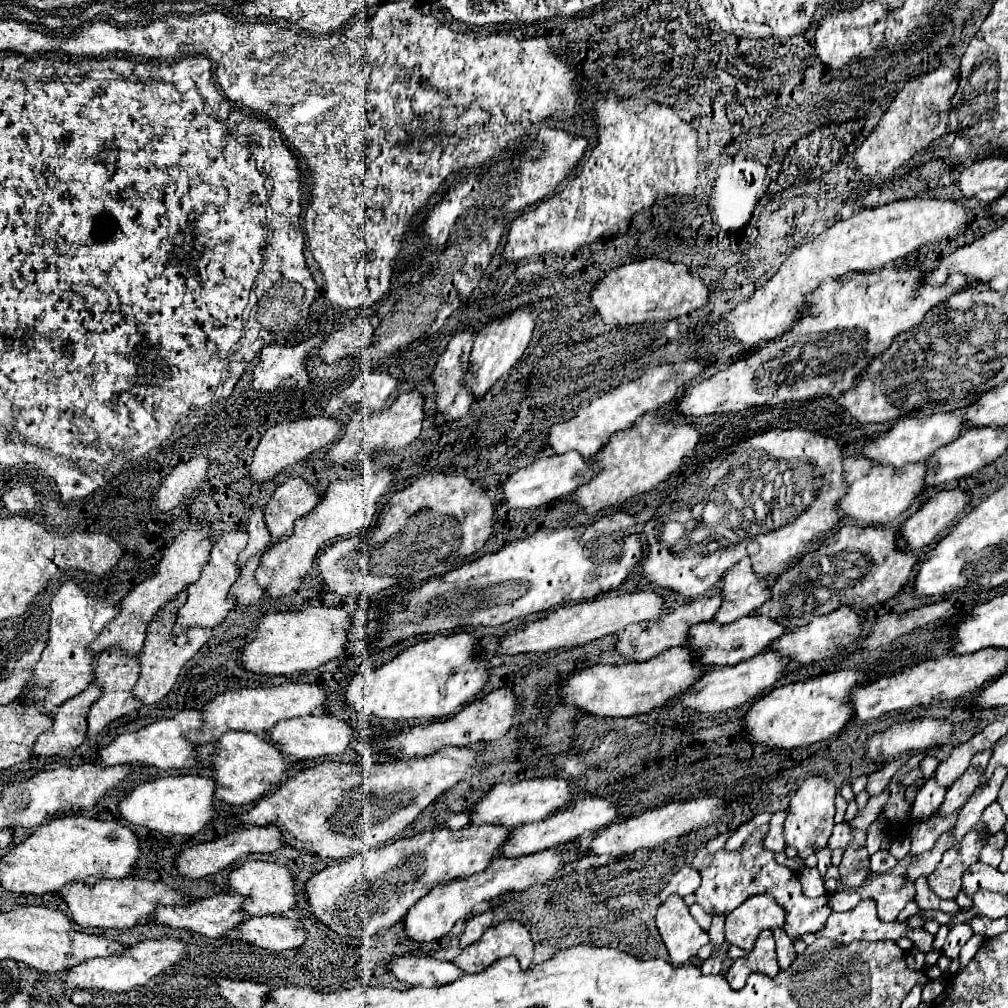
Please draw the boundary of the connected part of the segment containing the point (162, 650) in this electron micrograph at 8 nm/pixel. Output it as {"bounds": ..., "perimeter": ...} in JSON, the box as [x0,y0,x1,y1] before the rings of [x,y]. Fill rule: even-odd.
{"bounds":[133,591,211,705],"perimeter":[[[185,591],[179,597],[175,597],[165,609],[161,609],[161,613],[157,613],[157,617],[153,617],[153,621],[149,623],[143,651],[137,657],[139,659],[139,665],[141,665],[141,673],[139,673],[137,685],[133,687],[133,697],[139,699],[143,705],[153,705],[153,703],[161,701],[171,691],[171,687],[173,687],[173,683],[175,683],[181,667],[211,637],[211,631],[209,629],[189,629],[181,637],[171,637],[171,629],[173,629],[173,623],[177,619],[177,611],[183,605],[183,597],[185,597]]]}

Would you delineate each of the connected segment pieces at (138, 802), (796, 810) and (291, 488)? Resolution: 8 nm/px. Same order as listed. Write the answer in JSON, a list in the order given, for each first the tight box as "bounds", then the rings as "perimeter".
[{"bounds":[121,775,217,835],"perimeter":[[[179,775],[155,779],[151,783],[135,787],[131,795],[123,799],[121,811],[127,821],[149,827],[153,831],[171,835],[195,835],[217,817],[215,791],[217,791],[215,779],[203,775]]]},{"bounds":[783,777,835,859],"perimeter":[[[809,777],[801,783],[797,793],[793,795],[789,809],[787,809],[787,819],[783,827],[783,835],[789,847],[795,847],[801,859],[807,859],[811,853],[817,853],[819,849],[827,847],[827,841],[833,831],[833,815],[835,815],[835,787],[819,777]]]},{"bounds":[265,477,319,543],"perimeter":[[[291,477],[275,489],[265,505],[265,525],[271,533],[271,541],[279,543],[293,533],[293,521],[311,513],[319,503],[319,497],[311,485],[301,477]]]}]

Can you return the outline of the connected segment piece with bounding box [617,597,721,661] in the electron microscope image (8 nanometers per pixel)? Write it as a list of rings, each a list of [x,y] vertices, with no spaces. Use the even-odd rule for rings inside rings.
[[[703,597],[703,599],[691,601],[691,603],[675,609],[673,613],[665,613],[659,619],[643,621],[643,623],[637,623],[637,625],[629,625],[623,633],[619,633],[617,649],[623,653],[623,657],[627,657],[631,661],[649,661],[649,659],[657,657],[657,655],[661,655],[665,649],[685,645],[689,641],[691,627],[699,625],[699,623],[713,621],[713,617],[717,615],[719,607],[721,607],[721,597]]]

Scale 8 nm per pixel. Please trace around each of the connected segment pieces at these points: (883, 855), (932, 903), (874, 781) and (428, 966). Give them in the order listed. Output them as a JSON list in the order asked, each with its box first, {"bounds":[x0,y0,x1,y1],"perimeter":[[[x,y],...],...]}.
[{"bounds":[870,851,897,874],"perimeter":[[[878,851],[870,856],[870,869],[875,874],[884,873],[897,864],[897,860],[888,851]]]},{"bounds":[915,879,961,913],"perimeter":[[[917,879],[915,881],[915,891],[917,891],[917,895],[915,895],[915,903],[919,905],[919,909],[941,909],[941,911],[949,911],[949,913],[961,913],[961,909],[959,909],[959,905],[955,905],[955,901],[943,901],[943,899],[939,899],[931,889],[929,889],[929,885],[927,879]]]},{"bounds":[865,757,909,797],"perimeter":[[[901,757],[901,761],[893,761],[893,765],[885,765],[885,767],[881,767],[879,771],[871,773],[869,779],[867,779],[867,785],[865,785],[867,795],[869,795],[869,797],[879,795],[879,793],[889,785],[893,773],[895,773],[895,771],[897,771],[897,769],[899,769],[907,759],[909,759],[909,757]]]},{"bounds":[391,955,465,987],"perimeter":[[[429,955],[399,957],[393,961],[391,969],[399,981],[405,981],[407,985],[423,985],[423,987],[447,985],[465,975],[465,971],[461,971],[455,963],[437,961]]]}]

